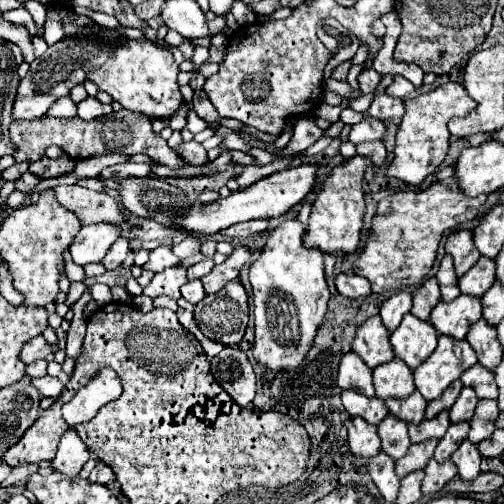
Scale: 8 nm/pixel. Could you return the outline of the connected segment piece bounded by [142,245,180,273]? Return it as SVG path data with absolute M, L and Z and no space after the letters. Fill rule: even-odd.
M162 245L162 247L154 249L154 251L150 251L150 259L148 259L146 265L142 265L142 269L158 273L158 271L164 271L166 267L174 267L178 263L180 263L180 259L174 255L172 247Z

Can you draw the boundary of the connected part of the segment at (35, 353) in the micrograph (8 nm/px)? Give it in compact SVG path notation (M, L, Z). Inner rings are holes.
M40 335L40 337L30 339L30 341L24 345L24 349L22 349L22 353L20 353L20 359L22 359L24 363L32 363L32 361L36 361L36 359L44 359L48 353L52 353L52 345Z

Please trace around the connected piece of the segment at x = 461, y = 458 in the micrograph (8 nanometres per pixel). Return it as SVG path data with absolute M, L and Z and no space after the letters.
M468 439L462 441L462 445L452 453L452 463L458 467L458 475L464 481L472 481L480 475L480 463L482 457L476 449L476 445L472 445Z

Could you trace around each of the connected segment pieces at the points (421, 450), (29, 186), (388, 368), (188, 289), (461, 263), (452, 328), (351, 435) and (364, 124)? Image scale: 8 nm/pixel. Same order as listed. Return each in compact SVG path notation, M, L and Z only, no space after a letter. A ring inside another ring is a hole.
M428 439L424 443L418 443L418 445L412 445L406 453L404 459L396 461L396 475L402 479L402 475L410 475L410 471L420 471L428 465L428 461L432 459L434 455L434 449L436 449L436 439Z
M26 171L20 179L16 179L14 185L16 185L16 189L20 189L20 191L24 191L24 193L32 193L34 187L36 187L40 181L42 181L42 177L38 177L38 175Z
M394 359L390 363L384 363L382 367L376 367L374 387L376 387L376 397L382 401L390 397L406 399L416 391L412 381L412 371L406 367L402 359Z
M194 279L194 281L190 281L188 285L182 287L182 297L184 297L186 301L194 303L194 305L196 305L204 295L206 295L206 293L204 293L204 287L202 287L202 281L200 281L200 279Z
M468 229L452 231L448 235L444 249L448 255L452 255L454 271L458 277L462 277L480 259L480 253L476 251L476 247L472 243L472 231L468 231Z
M460 295L450 303L440 301L430 313L430 323L442 335L450 335L452 339L464 339L468 329L480 317L482 317L480 299L470 295Z
M356 417L348 421L348 445L350 451L364 461L372 459L376 453L380 453L380 437L376 433L374 425L368 425L364 419Z
M364 113L364 119L356 125L352 125L352 131L348 135L348 141L352 143L370 143L370 141L382 141L386 133L386 127L382 121L372 119L370 115Z

